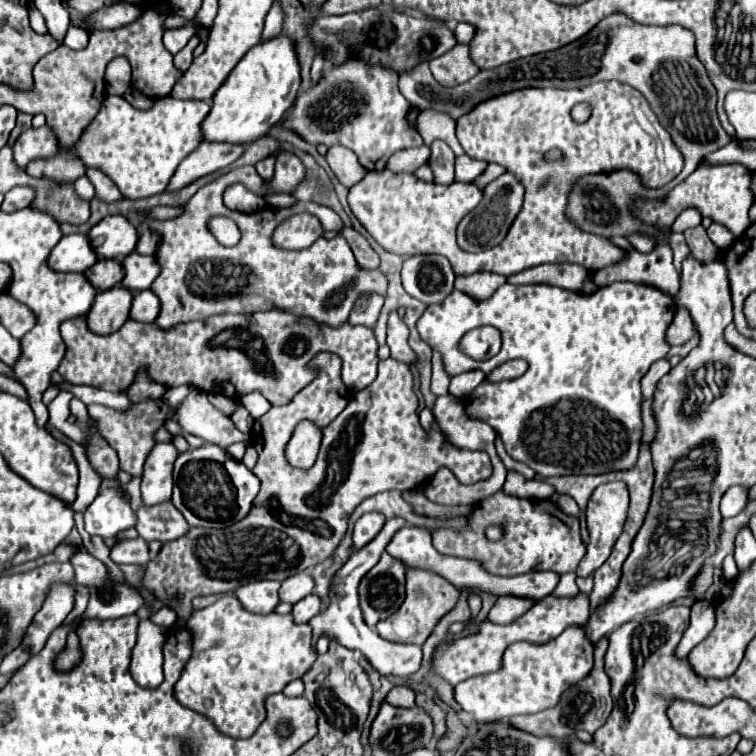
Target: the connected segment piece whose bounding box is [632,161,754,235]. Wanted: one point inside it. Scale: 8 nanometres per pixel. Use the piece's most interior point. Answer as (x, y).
(723, 193)

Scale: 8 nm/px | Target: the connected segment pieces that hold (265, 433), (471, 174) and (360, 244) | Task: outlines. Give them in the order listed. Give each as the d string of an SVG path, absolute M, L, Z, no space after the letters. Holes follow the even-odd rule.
M316 355L312 369L316 371L316 379L304 387L306 391L300 389L287 406L272 407L264 417L254 421L252 439L258 451L258 463L252 471L262 481L262 487L252 511L226 529L208 531L194 527L184 541L176 539L164 543L156 561L148 561L142 579L144 589L166 601L168 595L178 595L178 617L188 619L188 601L198 595L232 593L260 579L284 581L290 575L322 563L334 553L346 533L352 511L366 497L390 489L414 489L430 479L442 465L462 483L476 483L488 477L490 459L484 451L450 447L438 429L424 433L416 415L418 399L412 391L408 365L396 359L380 361L374 383L356 391L352 399L340 379L338 355ZM300 421L312 421L320 429L326 427L318 459L314 467L306 471L290 467L284 459L284 447Z
M467 154L455 159L455 181L474 181L488 163L482 160L472 159Z
M344 227L344 237L346 241L350 243L354 255L356 255L356 261L362 265L362 267L368 267L368 269L376 269L380 259L378 259L378 253L370 247L370 243L354 229L350 227Z

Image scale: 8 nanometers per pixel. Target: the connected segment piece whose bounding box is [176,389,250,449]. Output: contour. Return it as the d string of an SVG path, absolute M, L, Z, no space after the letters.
M192 389L192 393L182 401L182 405L176 409L176 421L182 425L184 433L196 435L206 443L218 445L222 449L232 443L250 439L248 433L236 429L228 415L212 407L208 393L200 389Z

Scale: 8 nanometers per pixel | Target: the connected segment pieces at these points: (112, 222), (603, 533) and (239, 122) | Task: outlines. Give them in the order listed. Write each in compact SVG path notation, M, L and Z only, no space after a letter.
M122 215L104 217L98 225L88 231L88 239L98 257L122 259L134 251L138 241L138 231Z
M610 481L604 485L598 485L588 501L586 507L586 529L588 529L588 551L586 557L580 561L578 565L578 575L586 577L590 573L594 573L610 555L612 545L616 543L618 535L622 533L624 521L626 521L626 513L628 513L628 487L624 481Z
M280 35L254 45L214 93L212 109L200 125L200 131L204 131L202 141L232 145L246 145L258 141L260 137L268 135L268 131L294 105L298 89L300 65L296 61L292 39Z

